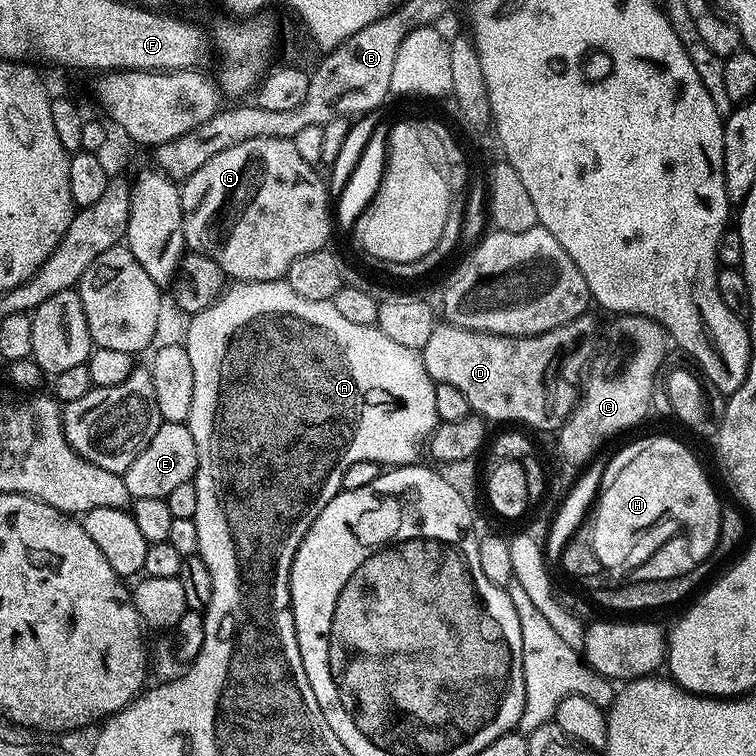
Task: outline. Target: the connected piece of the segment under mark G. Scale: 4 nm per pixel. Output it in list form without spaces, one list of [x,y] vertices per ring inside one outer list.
[[[250,138],[250,142],[241,142],[238,146],[230,146],[230,150],[222,150],[218,154],[214,154],[214,158],[210,158],[206,162],[206,166],[202,166],[193,176],[189,176],[187,180],[183,181],[180,188],[182,210],[184,211],[185,245],[191,251],[198,252],[201,256],[218,262],[218,266],[223,270],[225,277],[231,278],[233,281],[266,282],[267,280],[284,280],[290,270],[290,262],[294,262],[294,258],[302,258],[302,254],[321,251],[327,245],[324,243],[332,236],[334,212],[331,207],[328,209],[328,188],[324,185],[324,180],[319,174],[321,175],[310,162],[305,162],[301,158],[292,139]]]

